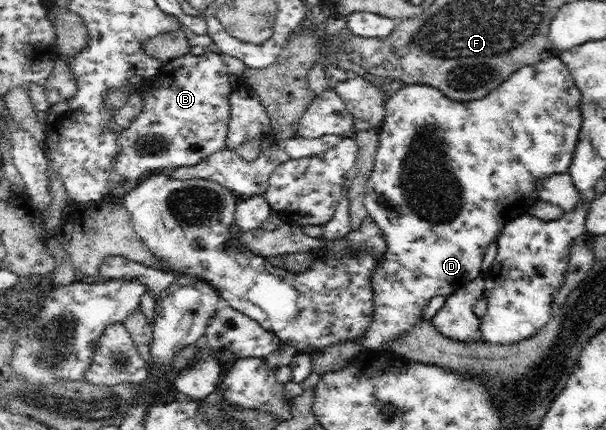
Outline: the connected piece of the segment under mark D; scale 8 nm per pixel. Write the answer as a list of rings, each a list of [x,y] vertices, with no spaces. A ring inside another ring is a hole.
[[[558,55],[543,59],[534,65],[525,65],[517,69],[510,79],[501,83],[500,87],[493,89],[483,99],[470,102],[458,102],[446,97],[439,89],[424,84],[404,85],[395,92],[386,103],[386,115],[378,125],[379,142],[373,169],[366,181],[366,191],[363,204],[369,216],[376,222],[378,229],[382,230],[386,240],[387,251],[382,255],[382,263],[374,269],[374,275],[370,275],[370,287],[374,290],[372,307],[374,310],[372,323],[368,331],[362,337],[360,344],[368,350],[383,352],[386,343],[394,341],[404,332],[410,331],[423,318],[424,309],[432,297],[436,295],[452,295],[466,283],[474,281],[482,274],[482,260],[488,245],[494,242],[508,220],[530,213],[531,207],[538,200],[537,183],[542,178],[549,178],[552,174],[566,173],[572,163],[574,152],[579,142],[579,133],[582,127],[583,117],[580,109],[582,93],[576,85],[568,66],[562,62]]]

